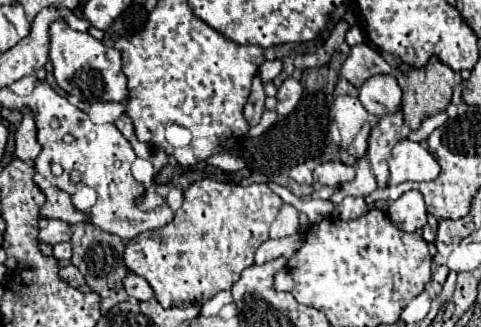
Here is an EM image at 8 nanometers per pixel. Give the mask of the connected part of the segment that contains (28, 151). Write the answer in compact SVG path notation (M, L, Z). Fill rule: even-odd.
M24 112L22 124L16 130L16 152L18 158L22 160L36 160L38 156L38 142L36 142L36 132L34 132L34 120L30 120L30 112Z

